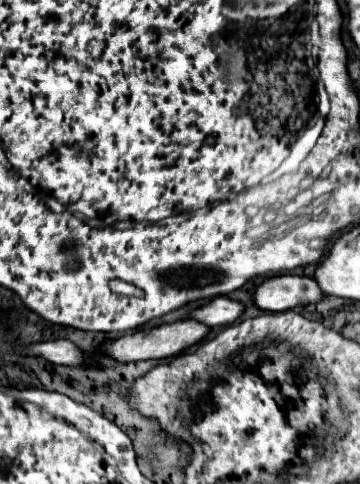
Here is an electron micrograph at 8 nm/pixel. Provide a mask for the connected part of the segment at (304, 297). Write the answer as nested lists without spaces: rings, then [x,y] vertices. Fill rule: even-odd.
[[[275,276],[257,286],[255,304],[265,312],[293,310],[295,306],[307,306],[323,300],[323,292],[313,278],[307,276]]]

